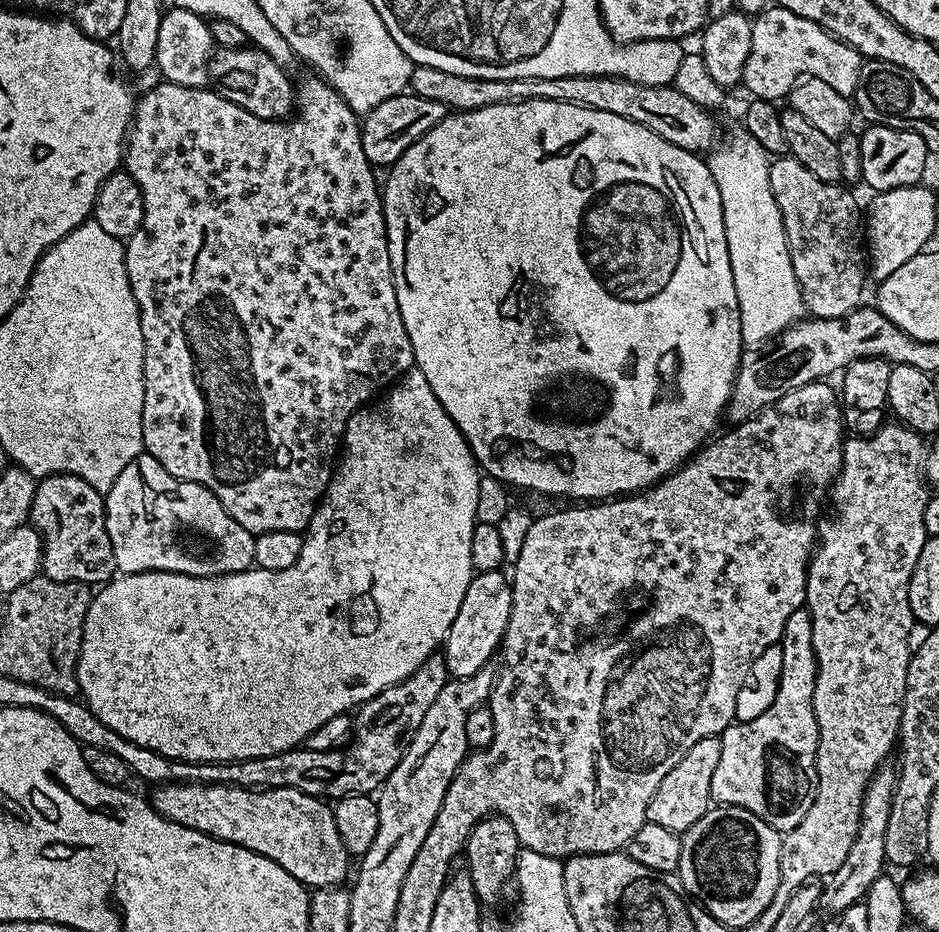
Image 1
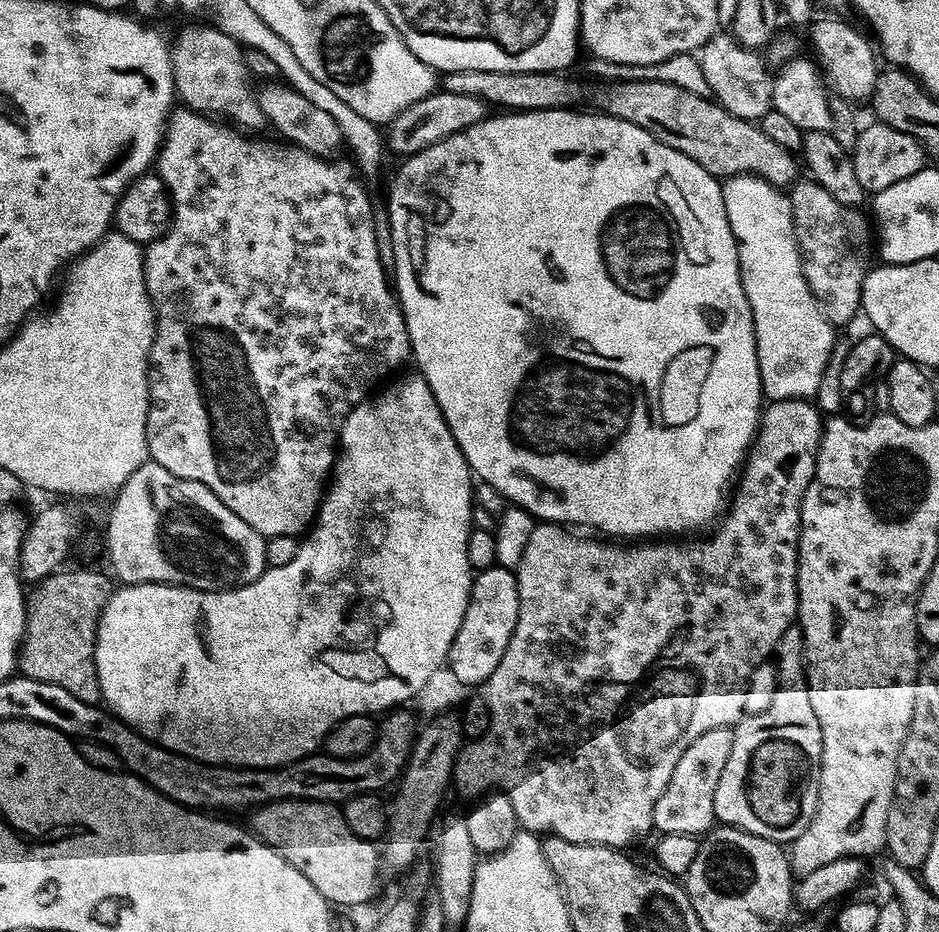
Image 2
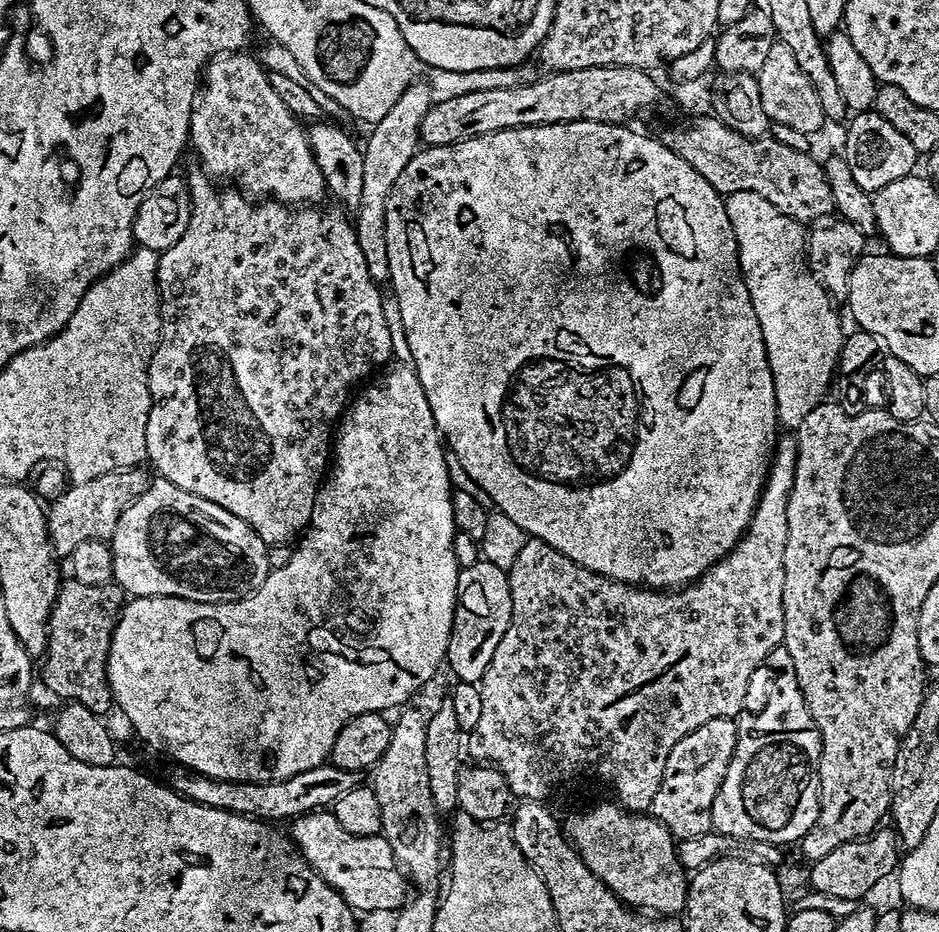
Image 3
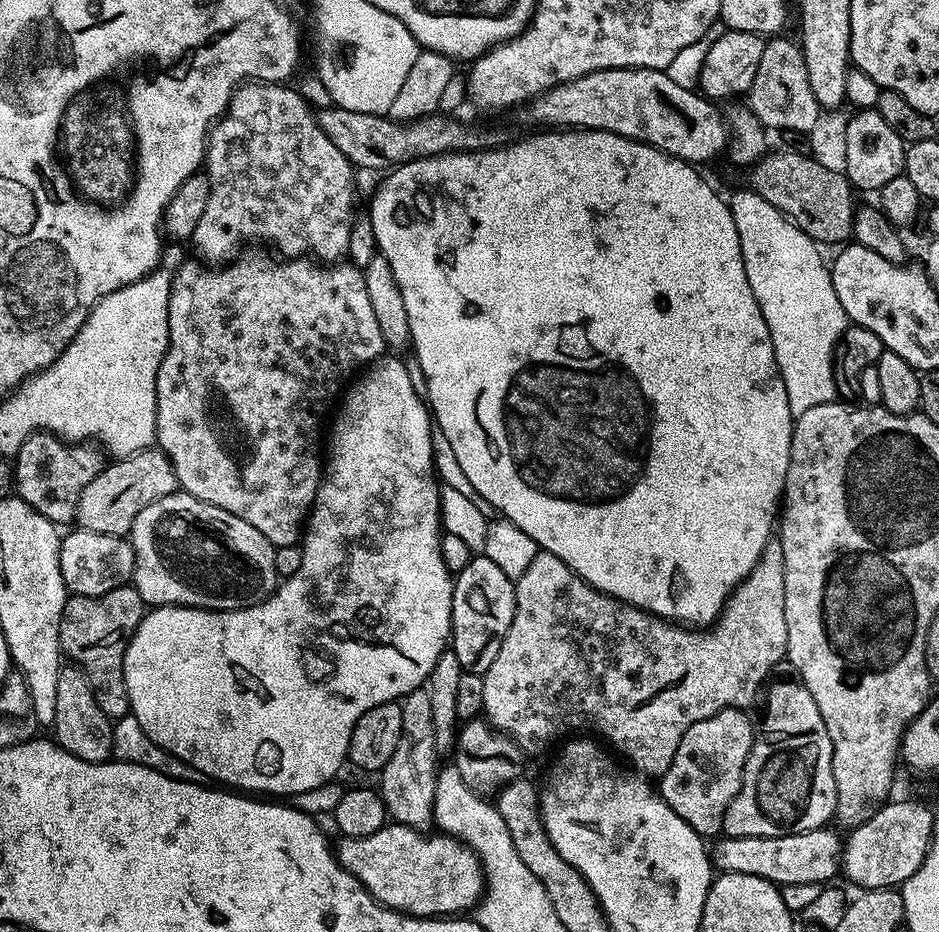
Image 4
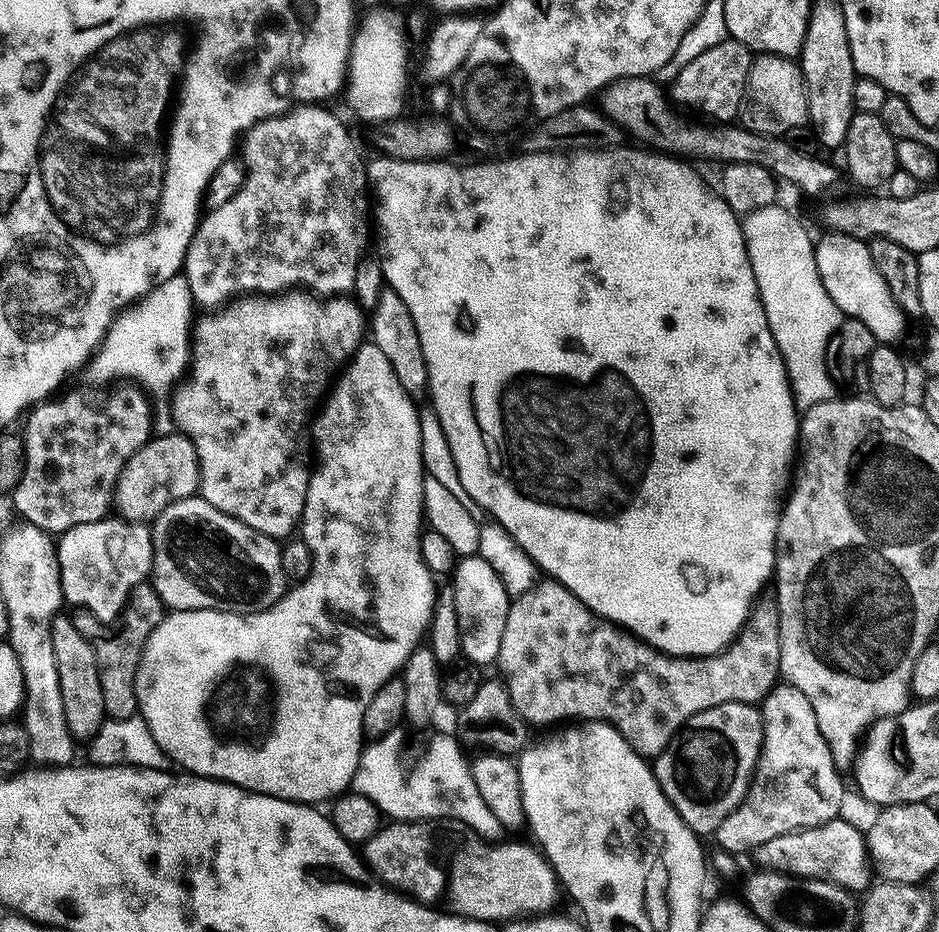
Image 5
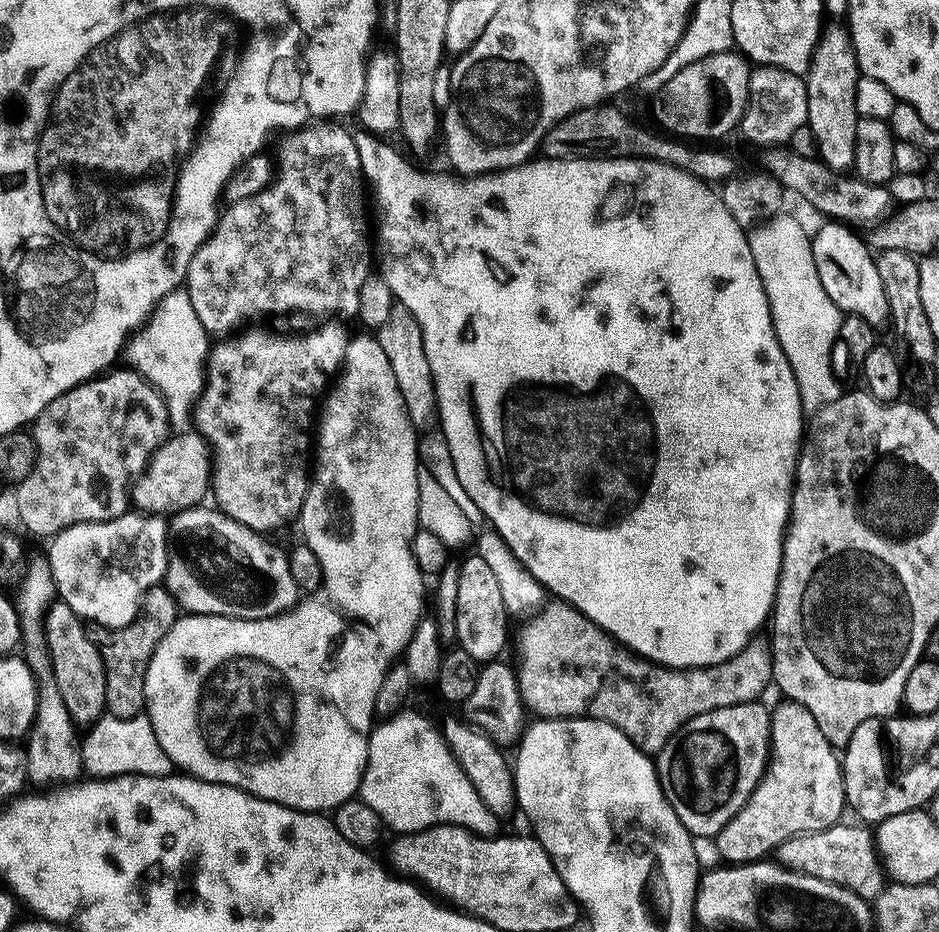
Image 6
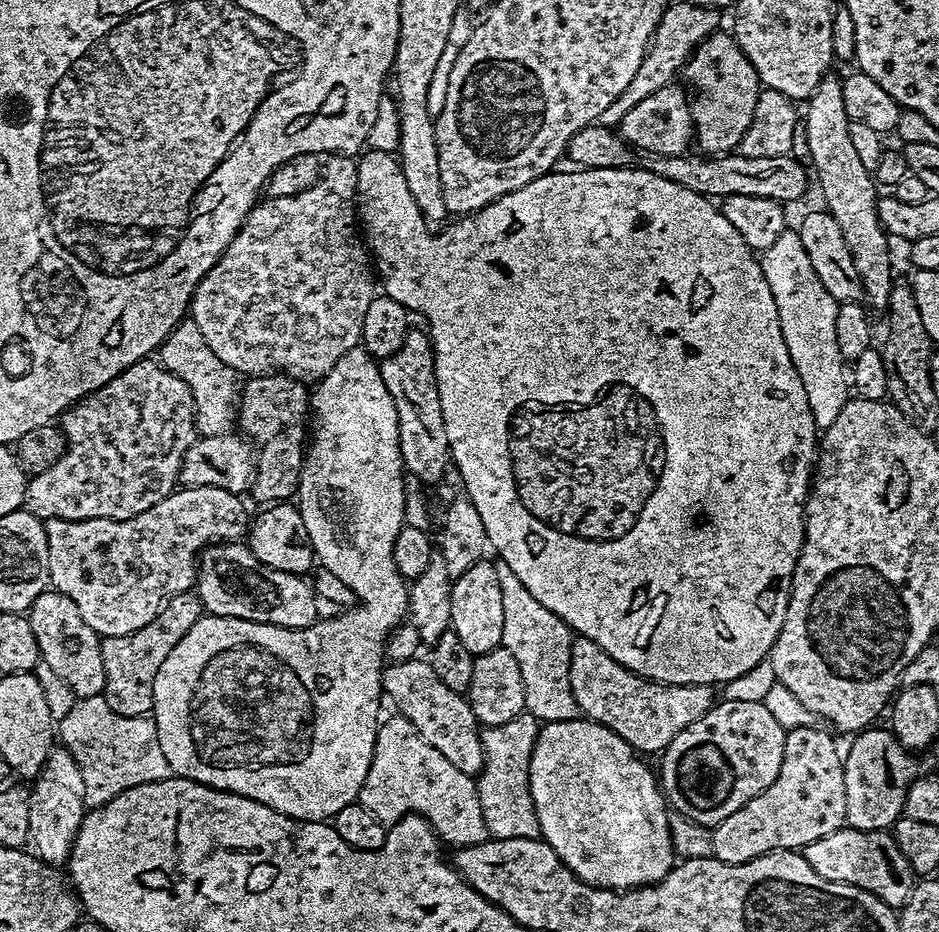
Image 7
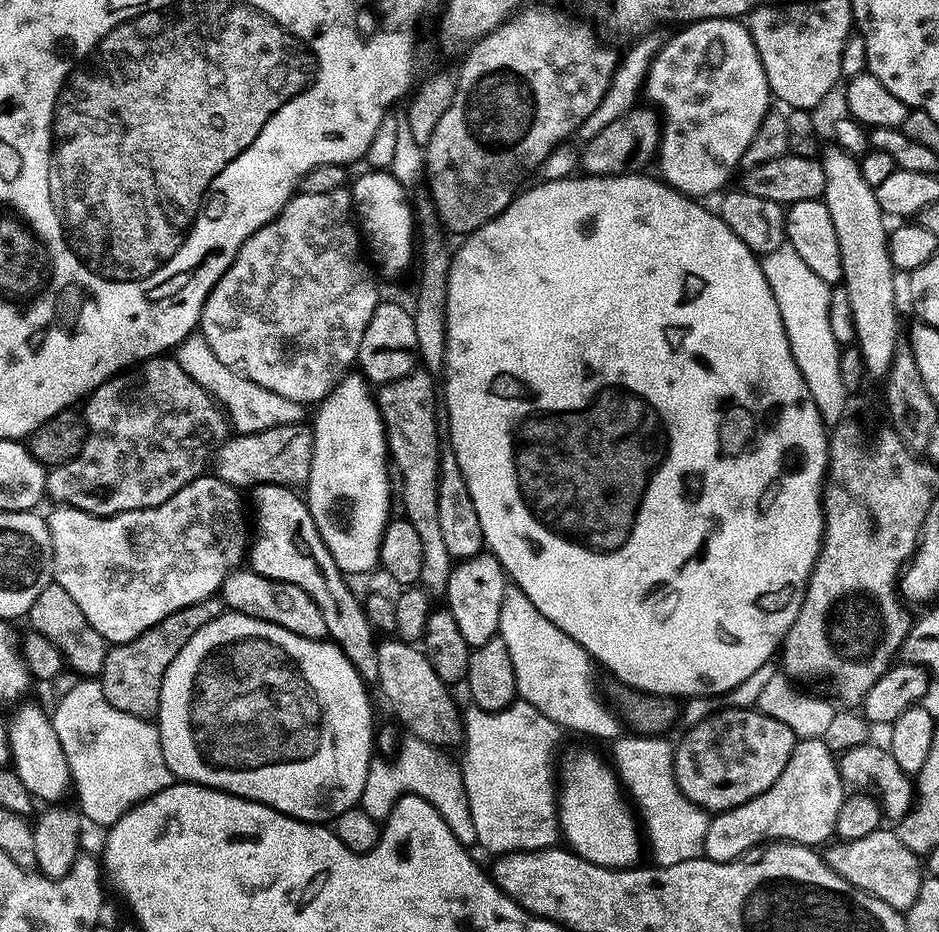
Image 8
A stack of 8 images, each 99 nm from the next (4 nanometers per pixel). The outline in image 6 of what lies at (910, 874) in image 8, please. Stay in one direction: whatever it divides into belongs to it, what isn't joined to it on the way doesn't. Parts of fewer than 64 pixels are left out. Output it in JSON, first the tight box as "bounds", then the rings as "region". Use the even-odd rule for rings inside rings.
{"bounds":[774,822,886,901],"region":[[[837,822],[826,830],[804,832],[801,836],[782,842],[774,853],[775,859],[795,872],[805,872],[814,878],[822,878],[822,882],[848,888],[863,900],[875,901],[886,887],[886,869],[873,833],[859,823],[856,823],[857,825],[844,823]]]}

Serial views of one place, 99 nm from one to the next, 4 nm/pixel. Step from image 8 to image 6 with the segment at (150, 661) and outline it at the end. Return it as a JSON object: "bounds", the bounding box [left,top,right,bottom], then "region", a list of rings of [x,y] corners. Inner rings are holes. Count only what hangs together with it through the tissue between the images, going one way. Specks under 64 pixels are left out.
{"bounds":[91,586,182,719],"region":[[[157,586],[144,595],[142,611],[135,620],[131,620],[121,628],[91,629],[92,641],[102,654],[102,662],[106,670],[106,702],[107,715],[119,719],[132,719],[145,711],[144,695],[146,694],[146,670],[150,666],[150,658],[162,642],[162,638],[172,629],[174,622],[181,615],[182,609],[175,597],[168,593],[167,587]]]}

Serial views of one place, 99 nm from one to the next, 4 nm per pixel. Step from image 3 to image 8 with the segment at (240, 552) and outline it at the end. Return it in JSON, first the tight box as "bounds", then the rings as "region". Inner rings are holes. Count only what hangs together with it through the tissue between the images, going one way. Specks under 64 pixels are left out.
{"bounds":[222,566,328,640],"region":[[[248,566],[231,572],[225,578],[222,599],[231,611],[253,616],[264,620],[267,624],[277,624],[282,626],[282,630],[290,630],[307,640],[323,640],[328,636],[322,612],[306,590],[284,581],[263,577]]]}

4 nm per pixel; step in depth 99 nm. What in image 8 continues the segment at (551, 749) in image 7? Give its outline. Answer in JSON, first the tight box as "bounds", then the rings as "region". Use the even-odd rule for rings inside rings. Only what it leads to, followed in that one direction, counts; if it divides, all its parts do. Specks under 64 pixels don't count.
{"bounds":[558,752,642,868],"region":[[[572,752],[568,757],[561,759],[558,764],[558,815],[560,817],[560,835],[563,843],[567,845],[576,855],[582,857],[586,862],[594,862],[603,868],[630,868],[641,863],[640,844],[642,848],[642,832],[638,827],[637,817],[626,799],[626,793],[613,769],[605,764],[592,752]]]}

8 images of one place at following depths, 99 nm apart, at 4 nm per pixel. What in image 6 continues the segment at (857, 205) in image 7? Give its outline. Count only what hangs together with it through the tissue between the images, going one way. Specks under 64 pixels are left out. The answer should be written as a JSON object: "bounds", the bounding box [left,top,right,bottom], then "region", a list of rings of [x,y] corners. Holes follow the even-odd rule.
{"bounds":[806,27,861,173],"region":[[[825,27],[820,33],[820,41],[812,55],[812,62],[806,73],[808,86],[808,122],[807,131],[812,131],[816,139],[815,151],[828,169],[843,173],[854,165],[854,142],[856,141],[856,107],[854,90],[861,78],[856,64],[856,51],[852,49],[852,37],[847,27]]]}

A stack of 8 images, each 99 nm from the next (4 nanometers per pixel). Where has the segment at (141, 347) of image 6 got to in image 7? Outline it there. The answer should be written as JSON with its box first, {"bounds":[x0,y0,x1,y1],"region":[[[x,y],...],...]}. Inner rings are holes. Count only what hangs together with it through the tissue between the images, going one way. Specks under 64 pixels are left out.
{"bounds":[158,320,238,436],"region":[[[181,320],[165,338],[158,349],[158,363],[168,372],[182,378],[186,386],[190,386],[190,394],[196,407],[196,430],[200,436],[222,436],[233,429],[234,413],[238,408],[237,377],[231,368],[216,357],[214,350],[206,346],[206,338],[202,338],[202,330],[198,330],[193,320]]]}

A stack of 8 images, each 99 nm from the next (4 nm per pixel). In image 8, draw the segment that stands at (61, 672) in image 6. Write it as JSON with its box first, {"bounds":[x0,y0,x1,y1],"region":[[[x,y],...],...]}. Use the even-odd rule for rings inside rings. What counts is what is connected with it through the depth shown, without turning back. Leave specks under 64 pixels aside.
{"bounds":[26,582,110,678],"region":[[[54,582],[48,584],[46,590],[42,590],[38,598],[34,598],[34,606],[30,606],[26,620],[27,623],[32,623],[29,624],[31,631],[42,634],[42,638],[50,638],[50,642],[58,646],[65,665],[69,669],[73,668],[73,673],[81,672],[79,675],[84,678],[99,677],[110,645],[102,638],[102,634],[98,634],[98,630],[94,630],[94,626],[90,626],[90,622],[86,622],[86,614],[78,610],[78,602],[74,602],[74,598],[70,598],[70,594],[62,590],[62,586]]]}

